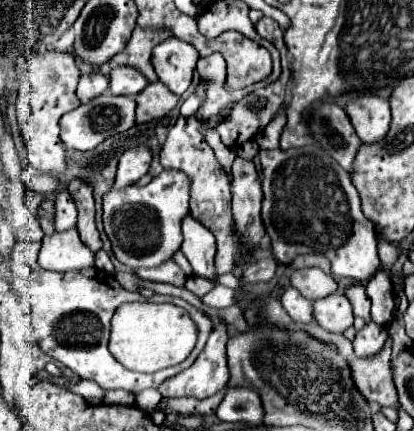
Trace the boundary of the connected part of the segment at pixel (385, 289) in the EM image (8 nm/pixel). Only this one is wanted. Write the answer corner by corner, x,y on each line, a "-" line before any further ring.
379,269
371,281
367,283
367,295
371,299
371,319
375,323
389,323
393,321
395,313
395,295
389,273

